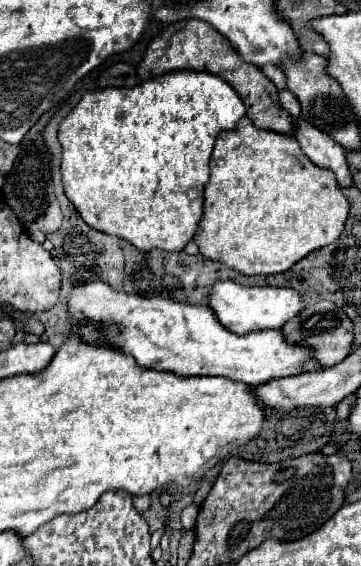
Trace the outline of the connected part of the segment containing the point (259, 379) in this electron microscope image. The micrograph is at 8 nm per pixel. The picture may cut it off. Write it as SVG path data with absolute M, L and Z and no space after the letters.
M101 280L73 290L69 318L75 324L73 330L87 342L109 342L135 356L143 368L169 370L181 376L223 376L261 386L273 378L301 374L303 364L313 358L313 348L285 342L281 330L259 330L245 336L229 334L207 306L179 304L161 296L141 298L117 292Z

